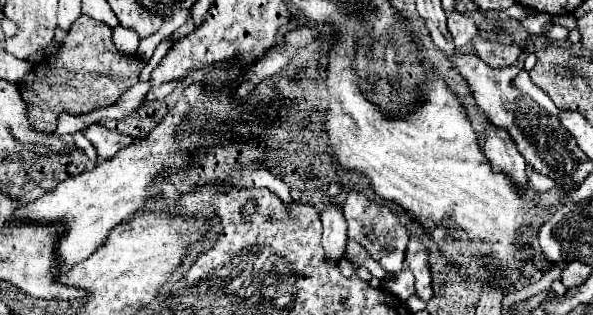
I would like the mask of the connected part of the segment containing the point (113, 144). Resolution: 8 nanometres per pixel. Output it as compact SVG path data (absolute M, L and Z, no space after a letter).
M99 123L87 127L83 133L93 143L93 147L97 149L97 155L101 159L113 157L117 153L117 147L123 147L125 143L133 143L135 141L133 137L121 135L121 133L115 133L115 131L109 131L103 125L99 125Z

